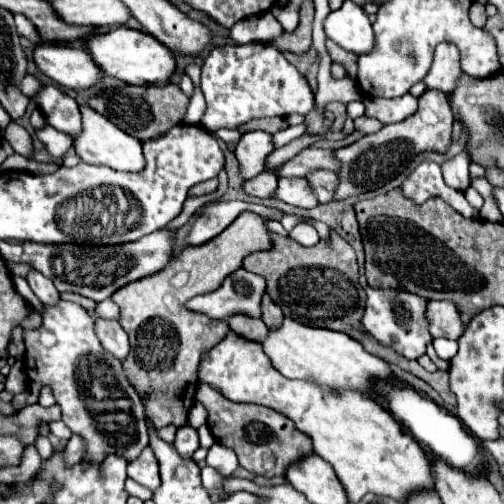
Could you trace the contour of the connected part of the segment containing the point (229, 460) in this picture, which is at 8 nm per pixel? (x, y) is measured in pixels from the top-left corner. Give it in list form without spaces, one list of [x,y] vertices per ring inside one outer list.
[[[215,443],[215,445],[209,449],[207,465],[213,467],[215,471],[223,473],[225,477],[229,477],[229,475],[237,469],[239,463],[237,463],[237,455],[235,455],[229,447],[225,447],[225,445],[221,445],[221,443]]]

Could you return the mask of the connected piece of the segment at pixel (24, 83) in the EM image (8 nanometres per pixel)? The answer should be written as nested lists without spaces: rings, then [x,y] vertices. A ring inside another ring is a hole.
[[[26,75],[19,84],[19,89],[23,94],[32,98],[36,94],[37,89],[41,86],[41,81],[33,75]]]

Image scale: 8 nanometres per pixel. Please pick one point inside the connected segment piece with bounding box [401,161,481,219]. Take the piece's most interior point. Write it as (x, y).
(426, 181)

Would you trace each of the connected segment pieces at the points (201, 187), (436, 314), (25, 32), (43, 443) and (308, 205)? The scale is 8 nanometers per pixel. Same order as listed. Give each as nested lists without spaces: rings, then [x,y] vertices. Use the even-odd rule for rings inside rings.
[[[211,179],[211,181],[205,181],[205,183],[199,183],[197,187],[191,189],[191,195],[203,195],[203,193],[215,193],[219,187],[219,179]]]
[[[431,301],[427,307],[427,317],[431,321],[429,331],[433,337],[459,339],[465,331],[461,323],[461,313],[453,301]]]
[[[17,15],[15,17],[15,25],[17,25],[17,33],[25,39],[29,39],[31,43],[41,43],[41,37],[37,35],[37,29],[23,17],[23,15]]]
[[[37,437],[35,447],[37,447],[37,451],[39,451],[43,463],[45,463],[45,459],[51,459],[51,455],[53,455],[53,447],[51,447],[51,443],[49,443],[47,437]]]
[[[285,177],[279,179],[277,191],[271,195],[271,199],[279,199],[283,203],[303,207],[303,209],[313,209],[319,205],[317,197],[309,189],[307,181],[303,177]]]

